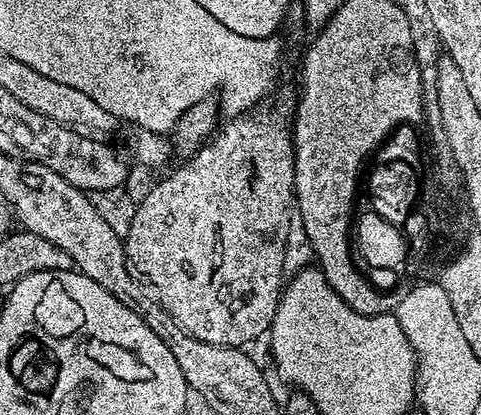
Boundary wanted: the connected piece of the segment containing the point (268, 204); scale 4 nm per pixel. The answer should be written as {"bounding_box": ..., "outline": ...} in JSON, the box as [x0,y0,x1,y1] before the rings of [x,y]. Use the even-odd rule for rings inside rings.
{"bounding_box":[123,97,295,347],"outline":[[[291,97],[277,98],[274,102],[266,101],[258,104],[244,114],[235,118],[222,121],[215,133],[208,140],[201,143],[198,150],[192,151],[189,158],[182,166],[177,166],[166,178],[161,178],[145,194],[145,199],[137,202],[135,220],[131,220],[131,228],[123,235],[125,243],[125,256],[129,265],[138,275],[145,274],[144,281],[155,291],[155,297],[171,317],[177,321],[179,328],[183,328],[195,340],[203,340],[207,344],[220,346],[248,347],[248,342],[253,342],[257,337],[264,335],[273,322],[277,311],[277,302],[281,298],[283,279],[286,277],[284,270],[284,248],[287,243],[287,228],[289,210],[295,206],[295,160],[293,159],[293,115],[295,102]]]}

